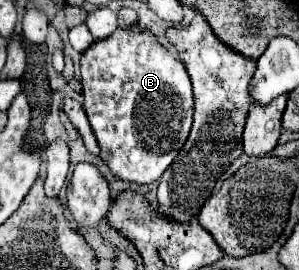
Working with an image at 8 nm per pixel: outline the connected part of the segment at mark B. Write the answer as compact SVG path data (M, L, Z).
M115 30L113 36L91 44L81 54L81 84L85 112L101 150L99 158L109 166L111 174L135 184L159 180L183 148L193 122L191 80L181 60L175 60L149 32Z

